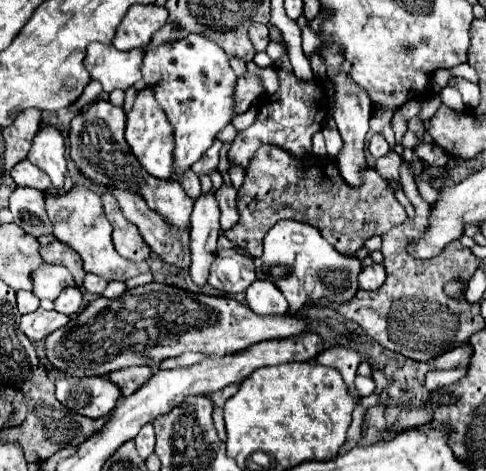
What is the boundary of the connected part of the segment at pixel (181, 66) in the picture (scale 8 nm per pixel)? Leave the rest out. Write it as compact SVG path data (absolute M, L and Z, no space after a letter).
M187 35L171 43L161 43L155 49L145 49L141 75L173 125L175 171L185 171L211 147L217 133L235 115L237 75L229 65L229 55L203 35Z

